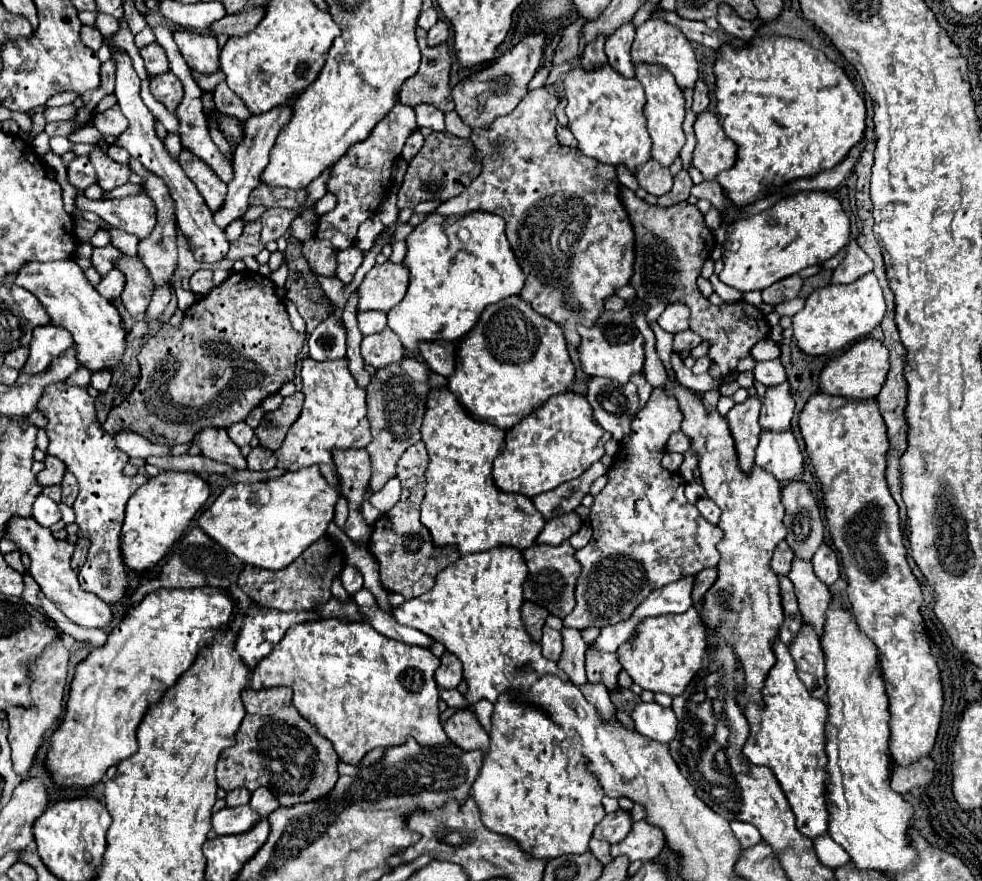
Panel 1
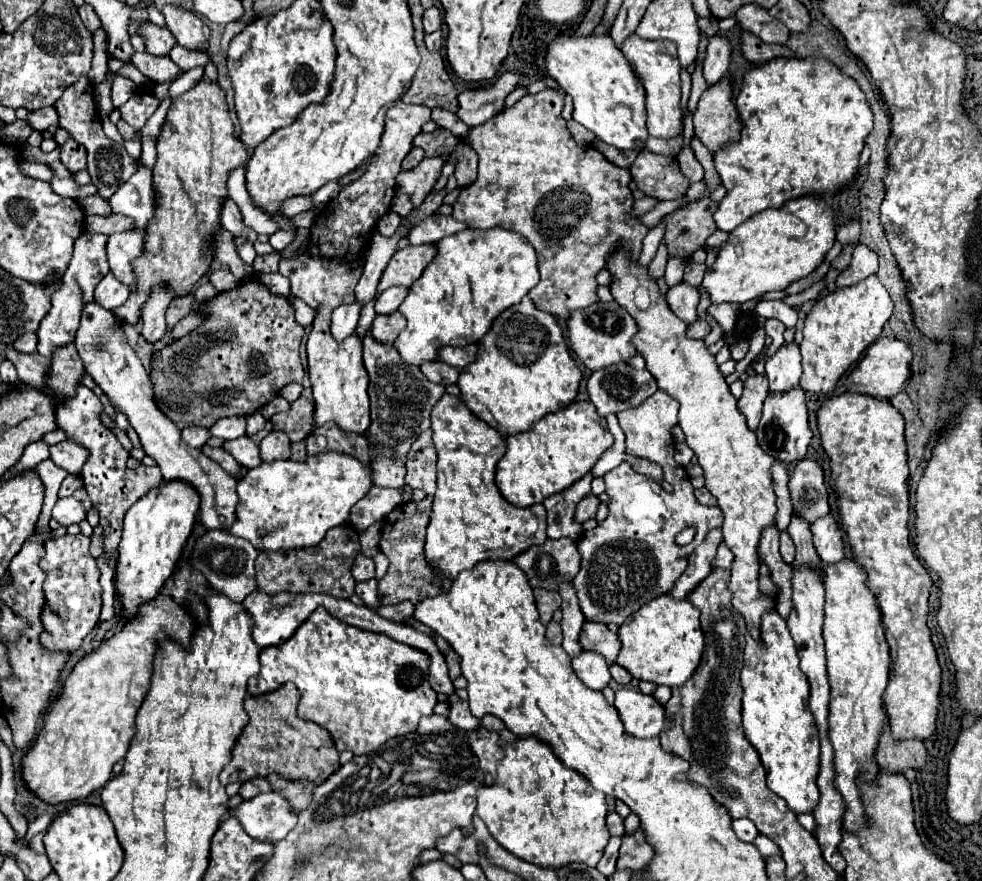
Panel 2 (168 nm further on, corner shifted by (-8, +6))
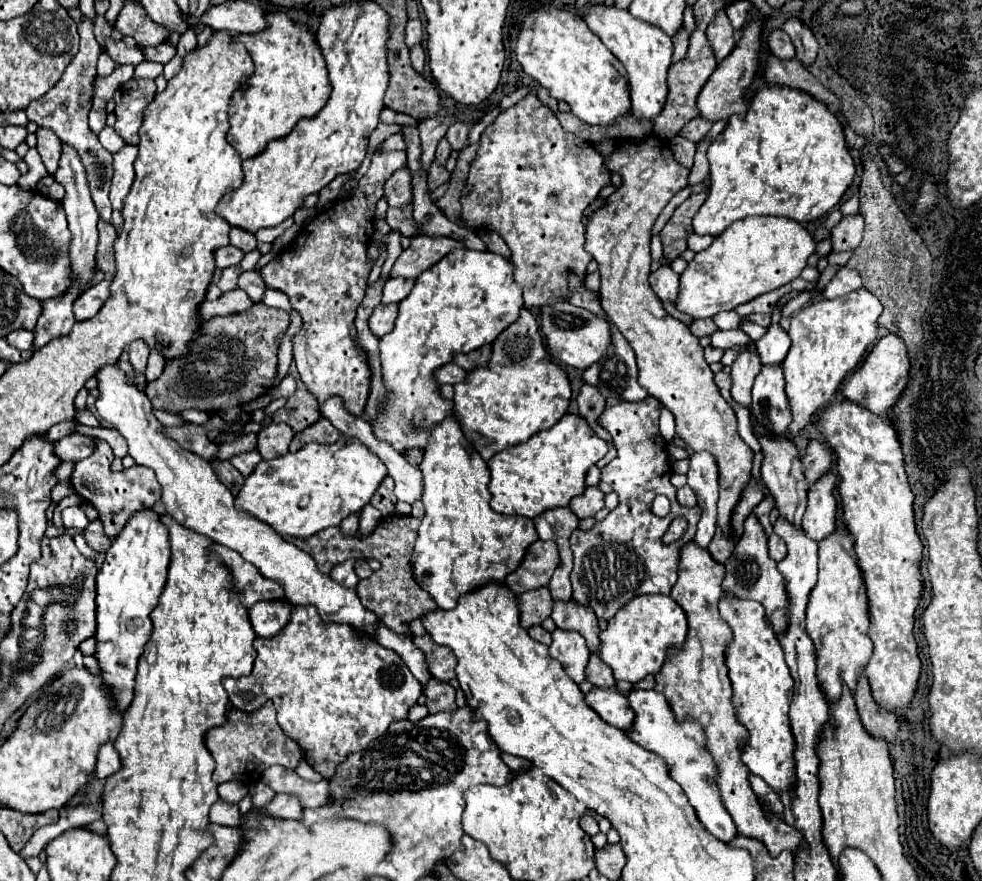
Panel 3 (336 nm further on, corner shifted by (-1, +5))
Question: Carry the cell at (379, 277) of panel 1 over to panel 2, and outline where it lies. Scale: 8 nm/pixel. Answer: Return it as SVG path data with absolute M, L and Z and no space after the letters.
M436 244L408 246L404 250L398 250L382 274L378 292L384 292L390 286L408 288L422 276L424 268L434 260L434 256L436 256Z

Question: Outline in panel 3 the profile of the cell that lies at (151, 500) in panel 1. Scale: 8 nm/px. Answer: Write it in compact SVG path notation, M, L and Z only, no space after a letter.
M143 509L133 515L125 529L113 539L97 573L97 659L103 681L113 689L121 711L133 701L137 659L151 635L149 615L167 581L169 555L169 533L161 523L161 515L153 509Z

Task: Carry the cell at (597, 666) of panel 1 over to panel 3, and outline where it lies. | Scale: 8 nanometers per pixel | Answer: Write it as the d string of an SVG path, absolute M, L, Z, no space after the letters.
M555 601L555 603L553 603L551 619L555 621L555 625L557 625L559 629L581 633L581 635L585 637L591 653L597 653L597 649L601 647L599 621L597 621L595 613L593 613L589 607L579 605L579 603L575 603L575 601L569 601L569 603Z

